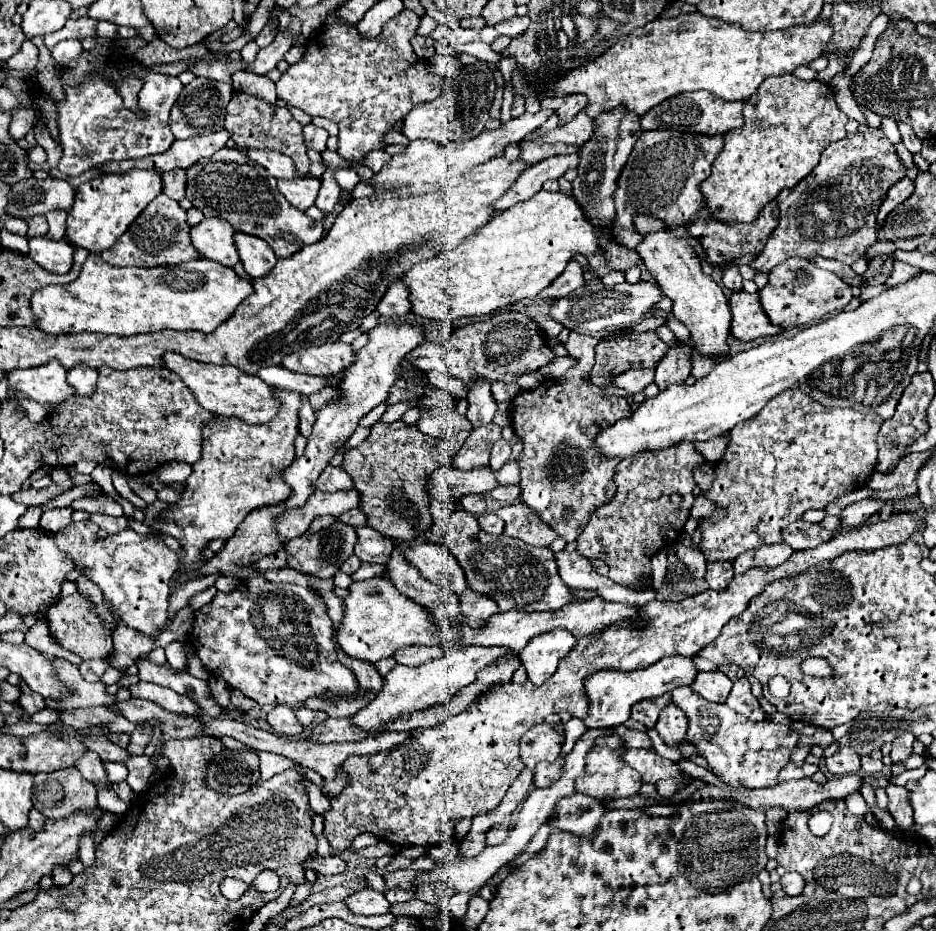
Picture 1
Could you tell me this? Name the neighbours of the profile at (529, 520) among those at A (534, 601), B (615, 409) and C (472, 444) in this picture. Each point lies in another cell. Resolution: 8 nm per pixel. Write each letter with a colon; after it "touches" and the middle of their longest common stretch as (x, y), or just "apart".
A: touches (523, 541)
B: touches (540, 518)
C: apart

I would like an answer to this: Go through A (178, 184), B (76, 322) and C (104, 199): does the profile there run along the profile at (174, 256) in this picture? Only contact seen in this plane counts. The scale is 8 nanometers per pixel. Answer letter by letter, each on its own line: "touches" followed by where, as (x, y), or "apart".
A: touches (169, 197)
B: touches (145, 267)
C: touches (129, 225)

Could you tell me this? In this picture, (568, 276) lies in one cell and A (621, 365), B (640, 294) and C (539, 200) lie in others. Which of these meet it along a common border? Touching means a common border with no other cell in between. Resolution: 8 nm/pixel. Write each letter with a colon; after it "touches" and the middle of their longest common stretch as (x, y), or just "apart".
A: apart
B: touches (570, 292)
C: touches (555, 277)

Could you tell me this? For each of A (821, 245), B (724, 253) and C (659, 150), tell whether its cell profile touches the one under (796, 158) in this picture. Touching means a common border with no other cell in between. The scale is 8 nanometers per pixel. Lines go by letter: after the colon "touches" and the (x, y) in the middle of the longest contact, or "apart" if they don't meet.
A: touches (813, 167)
B: touches (743, 221)
C: touches (710, 171)

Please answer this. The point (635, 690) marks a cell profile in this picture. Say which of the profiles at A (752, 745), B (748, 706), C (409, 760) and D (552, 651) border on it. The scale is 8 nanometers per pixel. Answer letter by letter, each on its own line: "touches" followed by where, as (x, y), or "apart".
A: touches (679, 686)
B: apart
C: touches (625, 671)
D: apart

